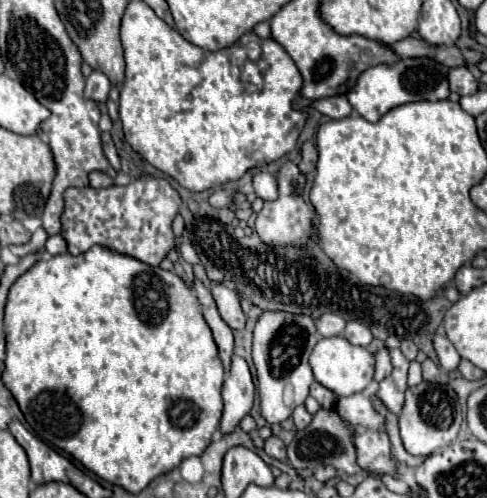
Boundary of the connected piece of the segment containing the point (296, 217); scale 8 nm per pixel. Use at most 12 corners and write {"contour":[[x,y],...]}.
{"contour":[[293,162],[277,174],[279,198],[265,202],[255,232],[265,244],[311,240],[313,208],[293,196],[305,176]]}

